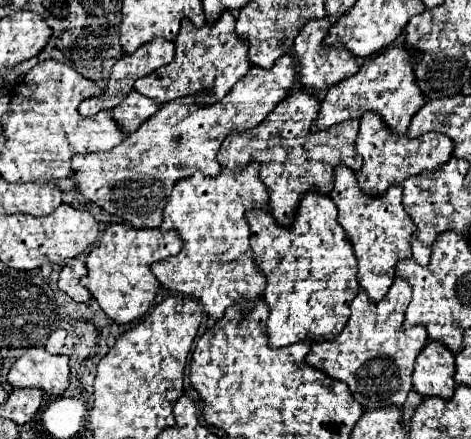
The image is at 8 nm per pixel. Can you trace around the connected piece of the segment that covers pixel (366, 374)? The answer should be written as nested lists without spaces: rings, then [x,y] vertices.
[[[396,277],[392,287],[388,289],[386,297],[380,303],[372,303],[362,291],[356,295],[356,299],[352,301],[352,313],[350,319],[346,323],[346,327],[342,329],[342,333],[334,339],[334,341],[318,341],[312,345],[306,363],[312,365],[314,369],[320,369],[322,373],[328,373],[328,377],[334,377],[338,381],[344,381],[350,387],[352,397],[364,407],[364,409],[374,409],[374,407],[402,407],[406,403],[408,393],[412,391],[412,371],[414,371],[414,361],[418,357],[418,353],[424,349],[424,345],[428,343],[428,335],[426,329],[422,325],[418,327],[410,327],[408,331],[402,329],[404,323],[404,313],[406,307],[410,303],[410,291],[412,287],[408,285],[408,281]]]

